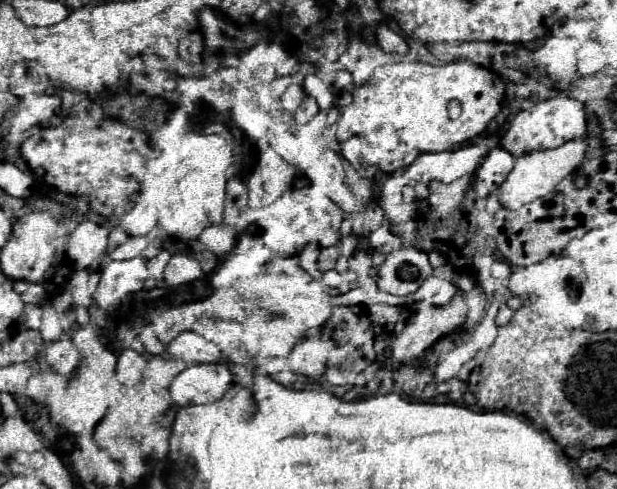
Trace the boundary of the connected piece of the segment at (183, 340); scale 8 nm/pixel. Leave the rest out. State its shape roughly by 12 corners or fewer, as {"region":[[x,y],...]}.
{"region":[[183,331],[167,343],[173,359],[215,363],[221,349]]}

